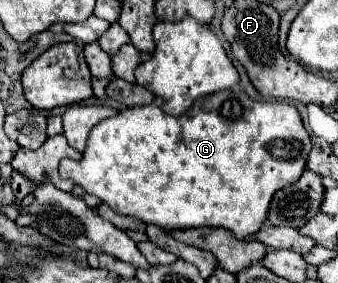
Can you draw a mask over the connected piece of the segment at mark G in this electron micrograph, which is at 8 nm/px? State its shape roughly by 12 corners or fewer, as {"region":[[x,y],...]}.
{"region":[[243,90],[117,112],[59,164],[115,212],[259,232],[311,152]]}

